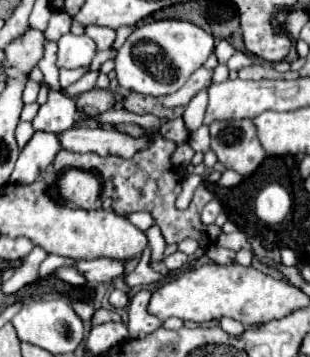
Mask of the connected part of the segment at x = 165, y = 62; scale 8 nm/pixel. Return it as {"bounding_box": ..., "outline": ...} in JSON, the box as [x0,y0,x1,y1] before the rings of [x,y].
{"bounding_box":[115,21,215,97],"outline":[[[153,21],[133,31],[115,57],[117,81],[123,89],[163,97],[183,87],[193,71],[197,71],[215,49],[215,39],[191,21]]]}

